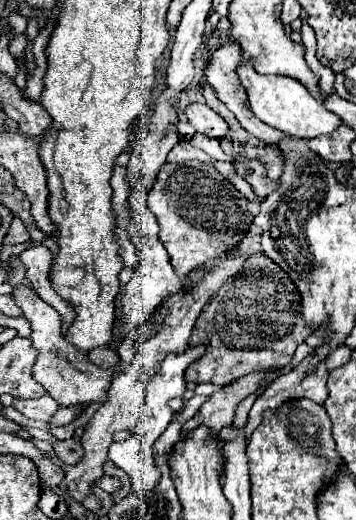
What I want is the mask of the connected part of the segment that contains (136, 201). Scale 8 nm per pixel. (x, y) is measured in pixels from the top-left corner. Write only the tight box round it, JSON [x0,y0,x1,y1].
[121,182,183,330]

